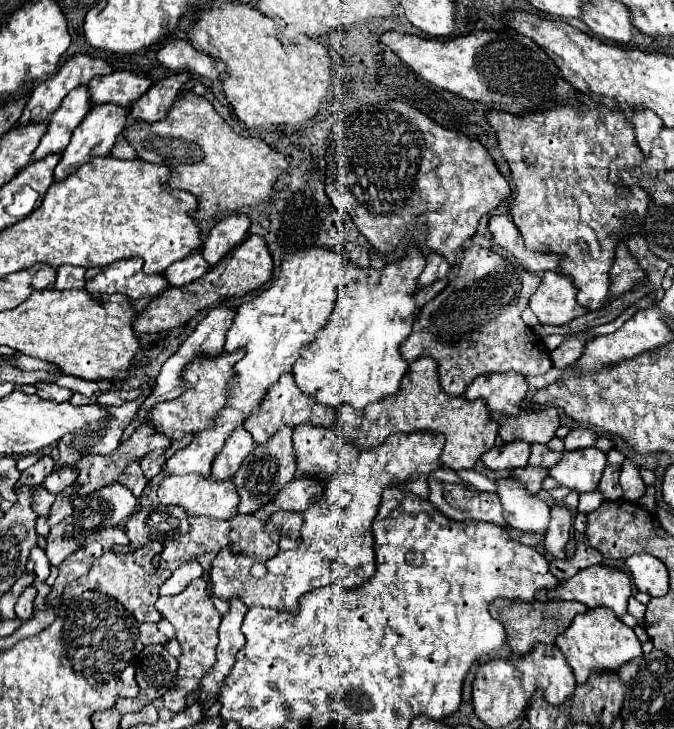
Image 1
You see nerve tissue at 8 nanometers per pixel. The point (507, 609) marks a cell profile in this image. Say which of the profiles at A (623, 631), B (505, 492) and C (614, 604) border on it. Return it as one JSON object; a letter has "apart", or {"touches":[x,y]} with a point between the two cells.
{"A":{"touches":[569,625]},"B":"apart","C":{"touches":[563,600]}}

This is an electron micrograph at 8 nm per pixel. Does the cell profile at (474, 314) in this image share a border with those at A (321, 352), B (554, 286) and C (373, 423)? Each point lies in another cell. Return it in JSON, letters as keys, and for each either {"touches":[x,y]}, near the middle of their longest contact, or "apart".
{"A":{"touches":[406,338]},"B":{"touches":[534,292]},"C":{"touches":[437,375]}}

